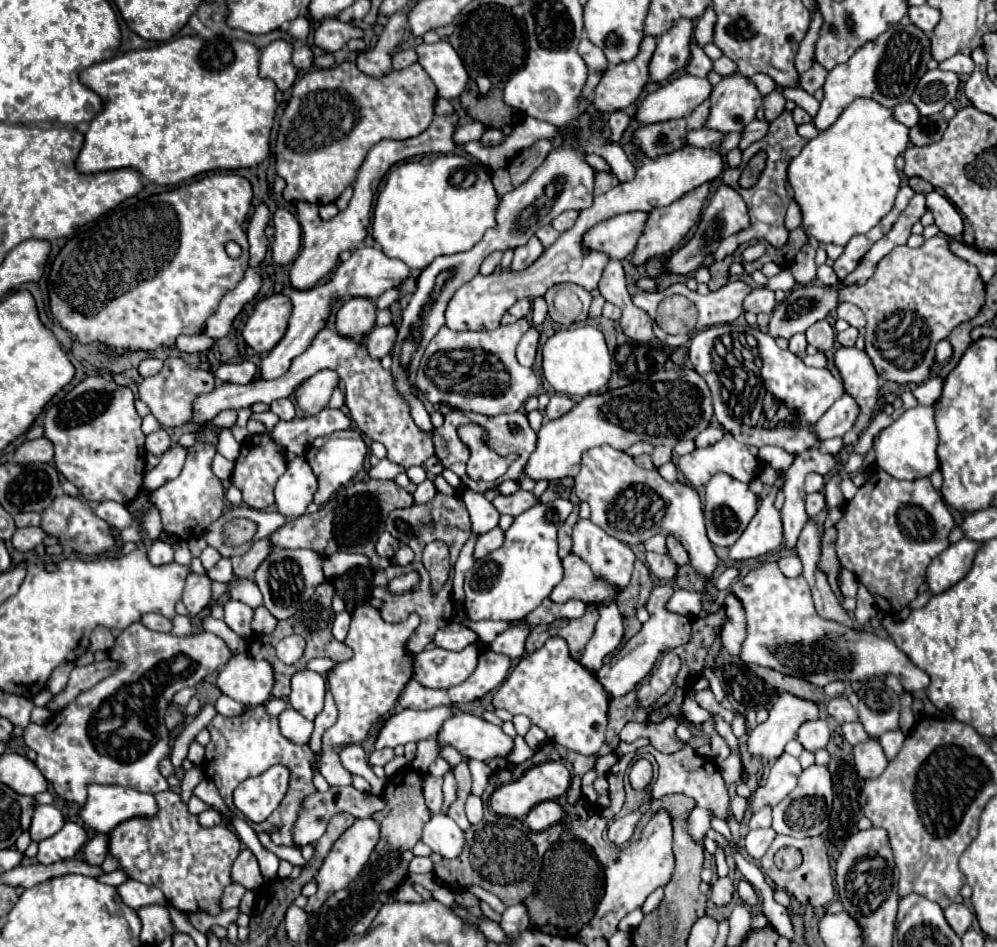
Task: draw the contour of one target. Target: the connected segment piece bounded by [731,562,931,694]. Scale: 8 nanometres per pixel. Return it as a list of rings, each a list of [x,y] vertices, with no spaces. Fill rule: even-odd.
[[[777,562],[751,570],[745,578],[731,584],[731,592],[743,602],[747,614],[747,638],[741,648],[741,660],[747,664],[759,664],[799,678],[803,676],[821,688],[833,680],[861,682],[881,674],[895,674],[907,692],[919,694],[925,692],[931,682],[929,676],[893,644],[893,640],[821,620],[815,612],[805,578],[783,576]]]

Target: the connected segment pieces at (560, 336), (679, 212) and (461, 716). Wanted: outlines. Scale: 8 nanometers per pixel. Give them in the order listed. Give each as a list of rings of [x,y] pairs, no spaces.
[[[577,326],[555,332],[543,346],[543,376],[559,394],[597,394],[611,376],[611,354],[601,330],[597,330],[595,326]]]
[[[703,184],[701,188],[695,188],[693,192],[689,192],[689,196],[683,196],[681,200],[673,202],[671,206],[665,208],[655,208],[649,212],[649,218],[645,222],[645,228],[637,240],[637,248],[631,254],[631,264],[633,266],[643,266],[653,258],[663,258],[667,256],[673,248],[679,246],[679,242],[685,238],[685,234],[691,230],[691,226],[697,222],[703,202],[709,194],[709,184]]]
[[[461,710],[445,720],[437,740],[475,760],[503,758],[513,748],[513,740],[499,726],[493,726],[483,718],[465,714]]]

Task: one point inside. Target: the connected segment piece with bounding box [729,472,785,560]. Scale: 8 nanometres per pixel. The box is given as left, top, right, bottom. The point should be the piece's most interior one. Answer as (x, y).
(764, 534)

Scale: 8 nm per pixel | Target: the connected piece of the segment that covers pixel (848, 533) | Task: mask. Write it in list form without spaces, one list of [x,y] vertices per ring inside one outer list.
[[[873,470],[867,482],[859,486],[857,494],[843,506],[843,516],[835,524],[835,550],[841,564],[851,570],[859,578],[859,582],[871,592],[877,608],[883,614],[897,614],[917,596],[917,588],[925,582],[925,570],[929,562],[949,546],[947,536],[953,526],[953,516],[945,506],[941,494],[931,486],[929,478],[905,482],[889,476],[883,470]]]

